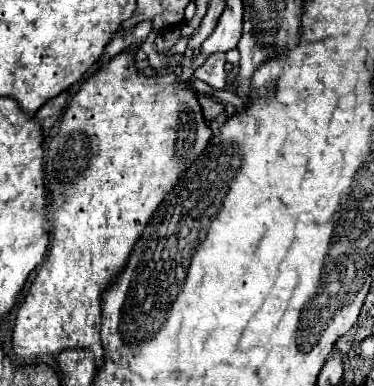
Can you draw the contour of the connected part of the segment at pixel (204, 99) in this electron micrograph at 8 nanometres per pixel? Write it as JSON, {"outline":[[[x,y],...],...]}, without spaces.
{"outline":[[[198,94],[198,102],[200,102],[200,106],[202,106],[202,114],[204,114],[204,120],[206,120],[208,126],[210,126],[210,122],[212,122],[216,116],[220,116],[220,114],[224,112],[224,106],[222,106],[220,102],[210,100],[208,96]]]}

